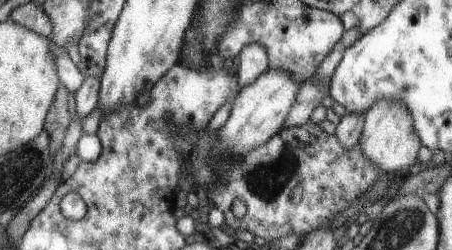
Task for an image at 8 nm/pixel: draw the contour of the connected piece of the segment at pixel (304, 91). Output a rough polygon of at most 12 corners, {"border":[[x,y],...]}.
{"border":[[302,82],[281,128],[305,123],[328,87]]}

